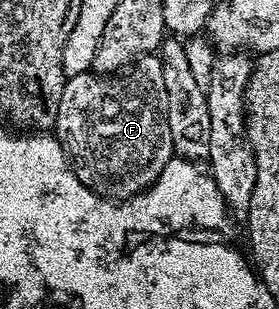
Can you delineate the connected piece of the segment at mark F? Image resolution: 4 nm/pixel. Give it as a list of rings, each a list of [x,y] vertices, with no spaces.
[[[160,56],[136,58],[124,75],[102,75],[90,71],[68,78],[63,87],[63,97],[59,99],[55,136],[69,156],[69,164],[79,183],[86,185],[94,193],[121,195],[126,191],[148,189],[159,179],[163,167],[167,167],[167,163],[175,155],[167,123],[167,92],[164,90]]]

